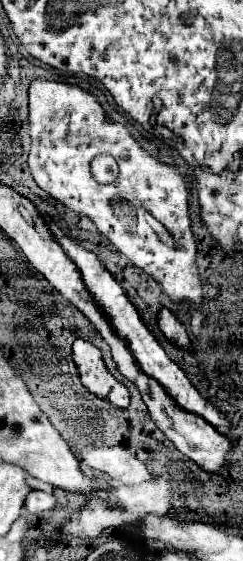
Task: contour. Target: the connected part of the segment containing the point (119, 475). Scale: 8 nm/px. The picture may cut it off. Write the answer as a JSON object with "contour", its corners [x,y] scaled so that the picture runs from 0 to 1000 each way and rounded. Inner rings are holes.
{"contour":[[[370,797],[337,811],[337,822],[362,822],[370,832],[436,841],[461,854],[510,865],[568,865],[626,850],[601,829],[568,822],[560,811],[510,797],[453,797],[453,800]]]}

